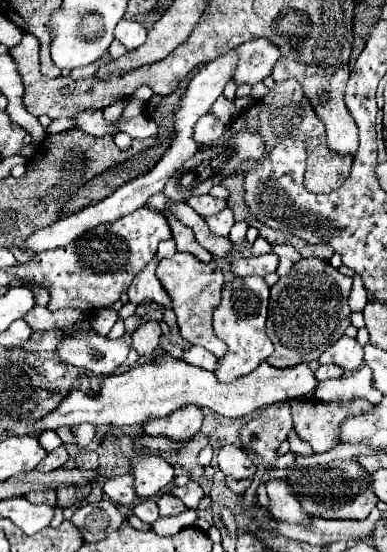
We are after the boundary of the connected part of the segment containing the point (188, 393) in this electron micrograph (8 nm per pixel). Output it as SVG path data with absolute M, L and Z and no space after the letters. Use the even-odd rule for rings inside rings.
M166 355L162 361L138 365L126 373L114 373L104 377L98 393L94 395L72 389L54 411L36 421L34 429L42 433L48 429L58 429L62 425L76 427L82 423L112 427L138 425L150 417L166 417L186 405L196 405L200 409L208 407L224 417L244 417L254 413L254 409L310 395L316 385L318 381L306 363L288 369L276 369L268 363L260 363L246 377L234 379L230 383L220 383L212 371L188 365L180 359Z

